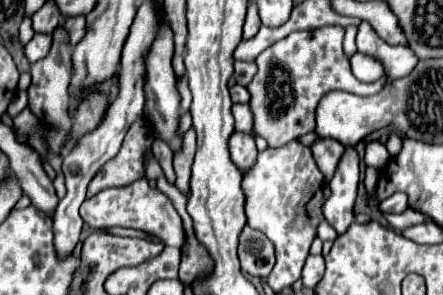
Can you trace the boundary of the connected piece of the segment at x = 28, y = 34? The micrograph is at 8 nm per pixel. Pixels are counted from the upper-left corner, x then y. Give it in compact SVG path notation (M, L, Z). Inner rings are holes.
M25 17L19 27L19 39L23 46L25 46L30 39L32 39L34 31L32 29L31 17Z

